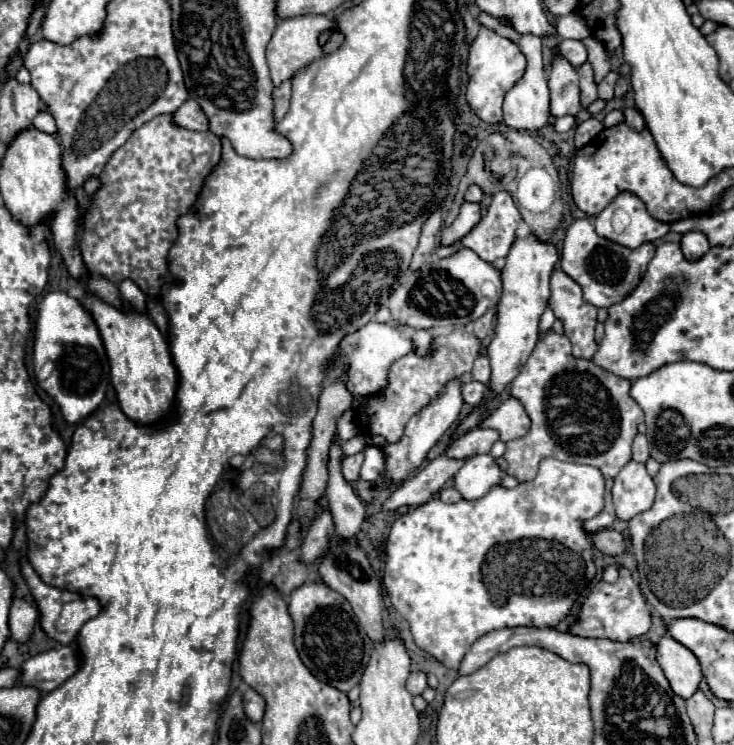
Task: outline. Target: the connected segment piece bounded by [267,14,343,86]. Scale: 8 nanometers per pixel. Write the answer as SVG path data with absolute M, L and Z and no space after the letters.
M307 14L307 16L299 16L299 18L289 18L289 20L283 20L283 22L277 24L277 28L273 32L273 38L271 38L269 46L267 46L267 64L269 64L271 80L273 80L275 86L289 80L299 68L307 66L309 62L315 62L317 58L321 58L323 54L335 50L343 42L343 36L339 32L335 32L321 46L317 42L317 38L325 28L333 28L333 22L329 18L325 18L325 16L321 16L321 14Z

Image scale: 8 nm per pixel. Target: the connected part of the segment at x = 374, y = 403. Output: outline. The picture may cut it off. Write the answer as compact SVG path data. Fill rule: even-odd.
M457 328L445 336L435 336L431 342L431 352L427 356L419 356L413 350L411 354L391 364L391 370L387 374L387 386L379 394L369 396L367 406L363 410L357 410L357 422L367 432L383 436L391 444L397 442L403 434L405 424L415 412L427 406L449 380L461 378L465 372L471 372L471 366L479 356L479 348L481 340L473 334L467 336L463 328Z

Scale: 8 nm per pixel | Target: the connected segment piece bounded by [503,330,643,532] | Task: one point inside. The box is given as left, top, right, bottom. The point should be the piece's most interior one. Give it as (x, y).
(580, 413)

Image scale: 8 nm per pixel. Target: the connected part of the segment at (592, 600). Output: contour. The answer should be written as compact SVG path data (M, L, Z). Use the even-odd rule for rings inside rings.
M619 568L619 580L615 584L607 584L607 582L595 584L595 588L589 592L585 602L581 604L577 622L569 626L569 632L575 636L611 638L611 640L627 642L647 634L649 628L651 628L651 612L639 590L639 584L633 580L627 568Z

